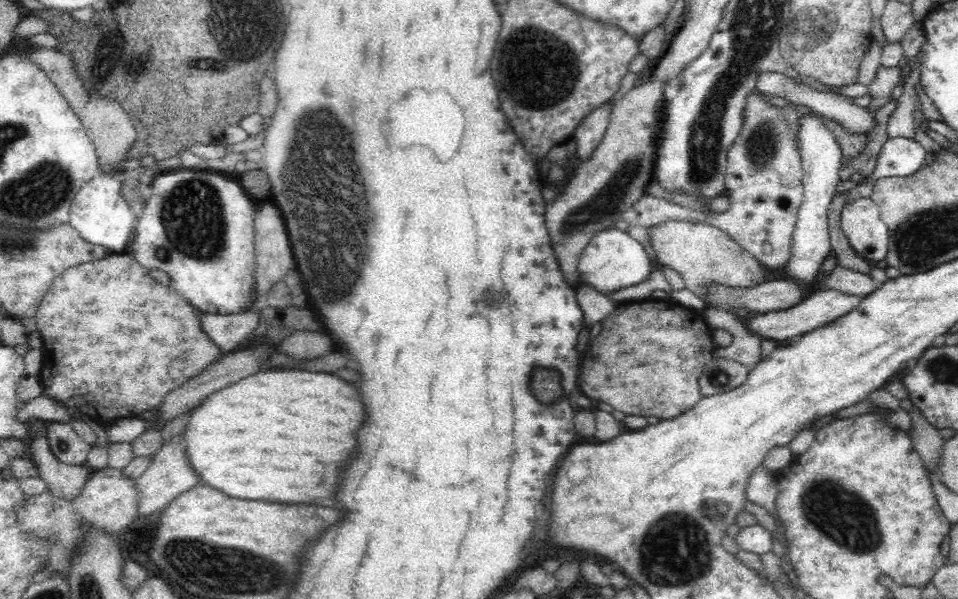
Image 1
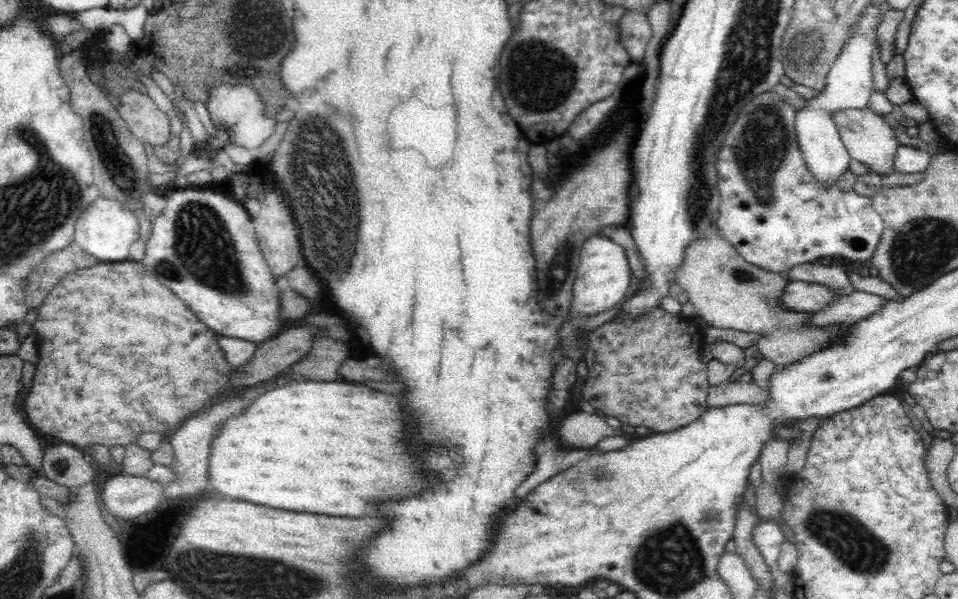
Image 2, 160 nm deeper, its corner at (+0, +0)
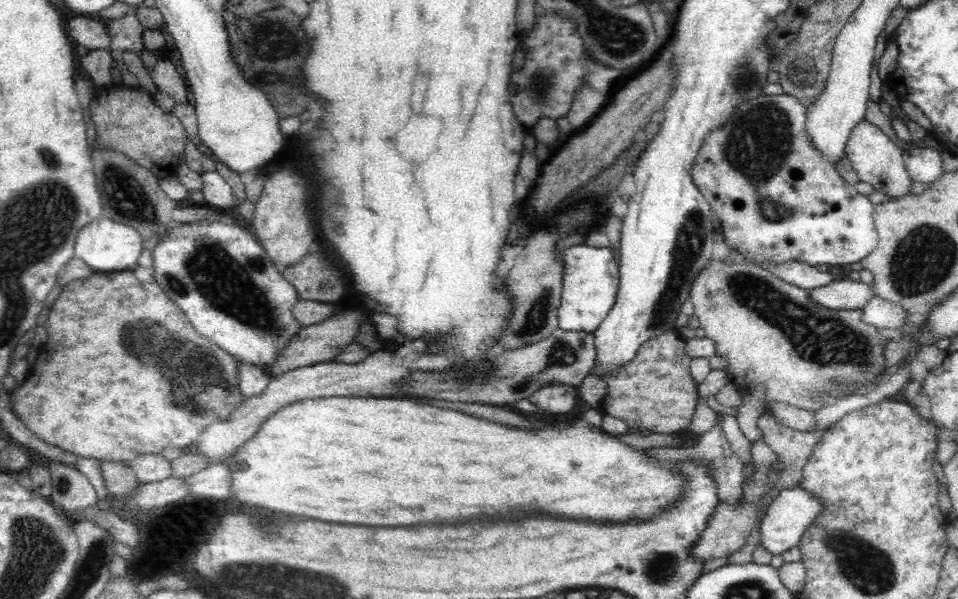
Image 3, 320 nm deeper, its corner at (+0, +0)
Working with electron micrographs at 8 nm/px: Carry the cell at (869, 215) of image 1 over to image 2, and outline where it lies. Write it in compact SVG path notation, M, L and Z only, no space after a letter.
M773 90L756 95L748 104L745 104L740 109L734 124L732 124L732 128L730 128L730 132L724 136L722 146L720 146L719 150L716 150L716 187L718 187L718 194L720 195L718 214L716 214L714 219L716 226L718 226L717 232L721 238L724 238L735 248L744 258L745 262L772 273L785 274L797 265L818 263L818 260L822 258L837 259L840 257L850 260L869 260L879 246L884 223L882 223L880 215L872 209L869 197L857 195L854 190L844 192L838 188L837 184L821 188L821 184L813 178L808 167L805 165L805 160L797 141L795 118L799 110L800 108L796 108Z

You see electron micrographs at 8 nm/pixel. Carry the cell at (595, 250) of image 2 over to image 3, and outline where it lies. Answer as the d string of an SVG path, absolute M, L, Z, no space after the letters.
M572 246L565 251L563 261L565 268L557 328L568 332L593 333L615 304L619 266L607 247Z

